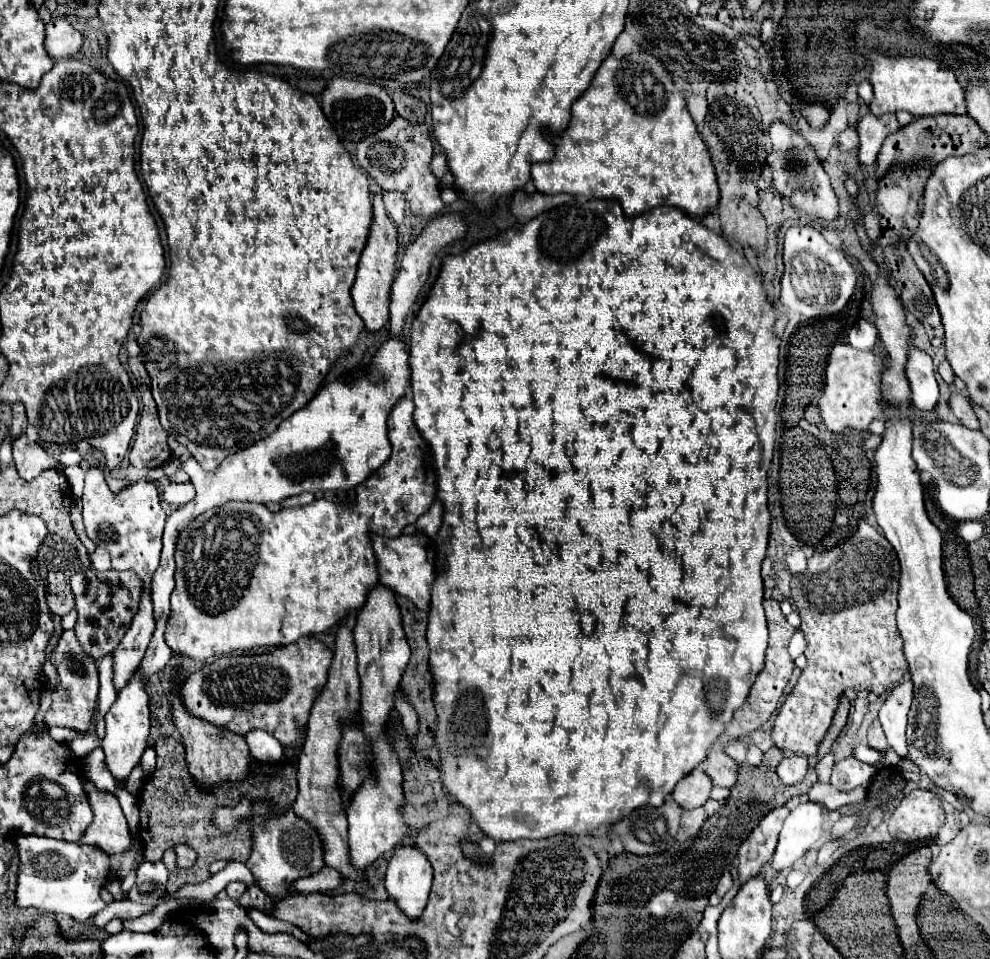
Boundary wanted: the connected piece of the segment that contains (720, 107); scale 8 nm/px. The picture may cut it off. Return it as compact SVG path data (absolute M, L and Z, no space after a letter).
M711 83L707 89L709 113L705 127L701 131L703 141L711 151L711 159L717 173L717 183L721 189L721 201L717 207L721 219L723 235L741 243L741 247L751 247L755 251L767 249L767 225L759 211L759 195L755 185L759 185L761 171L767 159L767 147L763 137L761 113L755 105L755 99L739 83Z

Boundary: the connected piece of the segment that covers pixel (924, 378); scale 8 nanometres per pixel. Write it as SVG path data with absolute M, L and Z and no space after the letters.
M909 345L905 375L911 387L911 401L915 403L915 407L919 407L921 411L933 409L939 399L939 389L931 355L915 345Z

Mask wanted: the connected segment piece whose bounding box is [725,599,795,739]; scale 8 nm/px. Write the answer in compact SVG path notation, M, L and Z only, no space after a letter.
M765 599L763 607L765 607L767 627L769 627L769 647L767 647L767 657L765 657L765 669L761 671L761 675L757 675L757 679L755 679L755 683L751 687L751 693L749 693L745 705L735 711L733 721L725 727L725 735L731 737L731 739L745 739L745 737L749 737L749 733L753 733L755 729L759 729L773 715L773 711L775 711L775 707L779 703L779 697L783 695L783 689L789 683L791 673L795 669L795 661L787 653L789 639L791 639L791 635L793 635L795 629L787 623L785 615L781 613L781 607L779 607L779 603L775 599Z

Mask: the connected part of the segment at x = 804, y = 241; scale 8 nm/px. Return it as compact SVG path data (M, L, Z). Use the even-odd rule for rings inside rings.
M797 225L787 229L783 263L785 263L785 273L781 279L781 303L787 309L797 311L807 319L833 315L841 311L855 293L857 275L853 271L853 265L847 261L841 249L833 247L811 225L801 225L801 227Z

